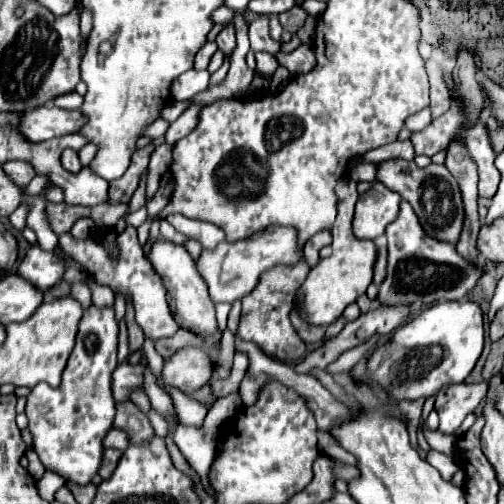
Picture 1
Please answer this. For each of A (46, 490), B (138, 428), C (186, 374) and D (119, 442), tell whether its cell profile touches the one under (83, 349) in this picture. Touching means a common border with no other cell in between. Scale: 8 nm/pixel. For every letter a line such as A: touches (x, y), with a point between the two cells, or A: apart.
A: touches (57, 473)
B: touches (114, 414)
C: apart
D: touches (105, 435)

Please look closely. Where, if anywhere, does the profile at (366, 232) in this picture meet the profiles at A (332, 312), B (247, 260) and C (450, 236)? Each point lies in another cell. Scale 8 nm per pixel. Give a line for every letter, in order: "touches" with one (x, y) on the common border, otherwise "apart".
A: touches (351, 224)
B: apart
C: touches (390, 188)

